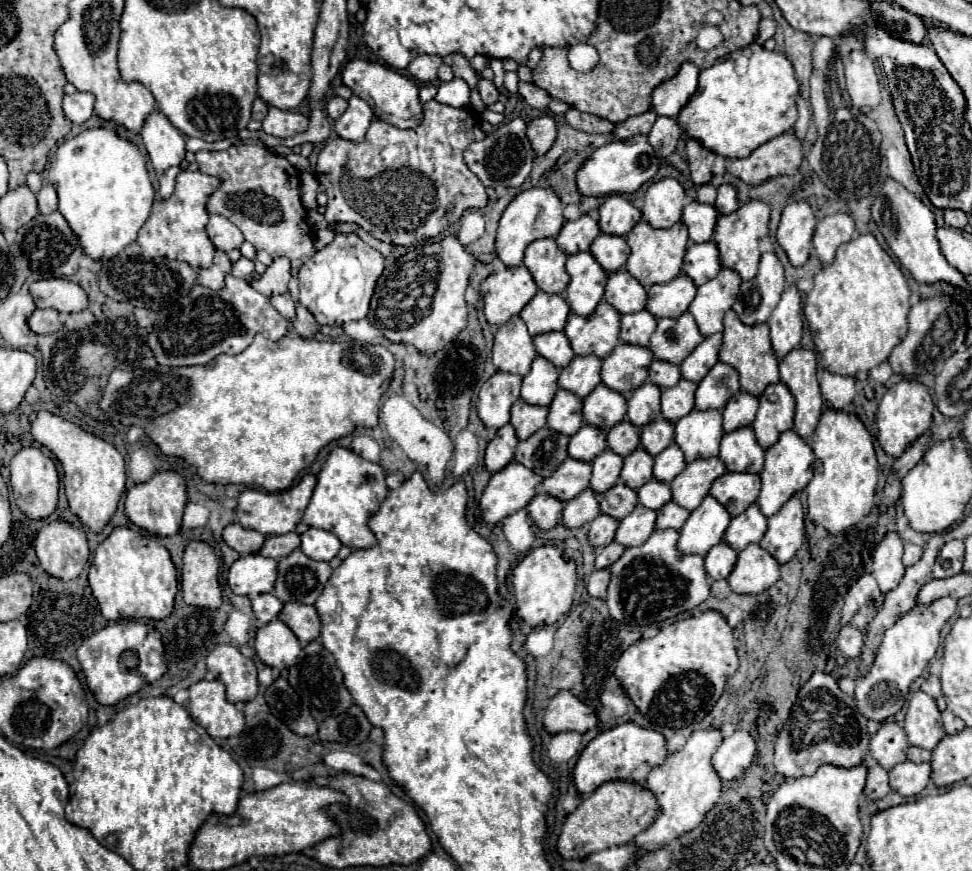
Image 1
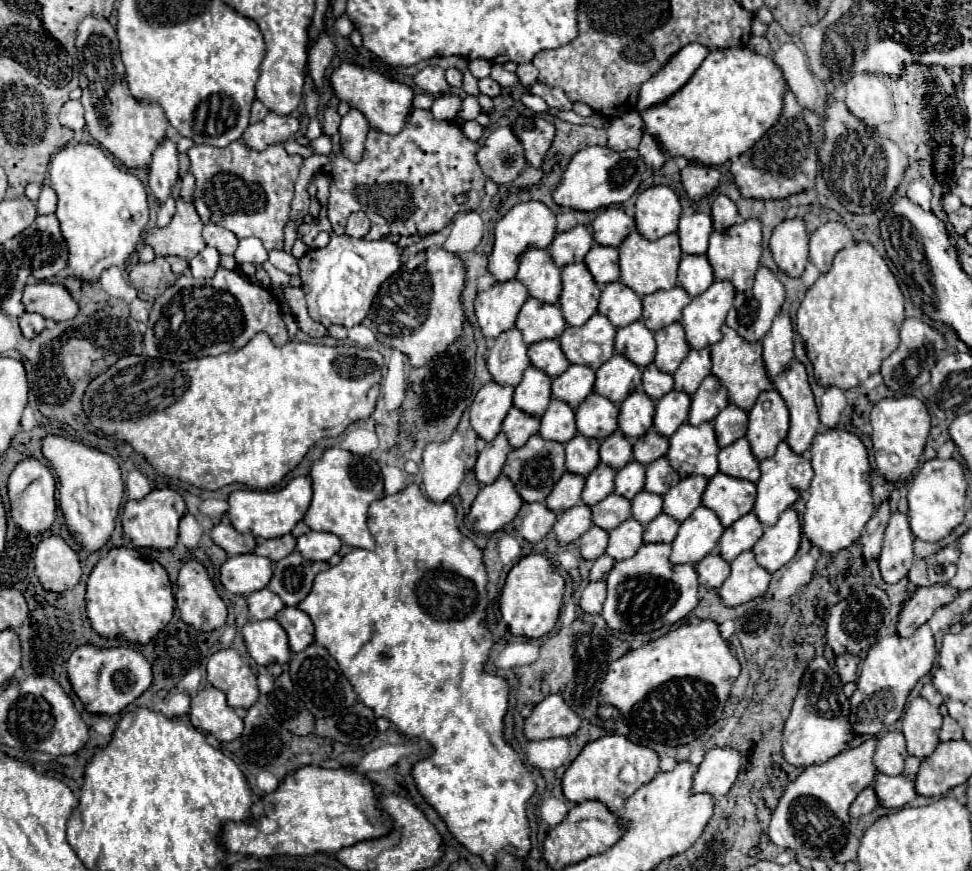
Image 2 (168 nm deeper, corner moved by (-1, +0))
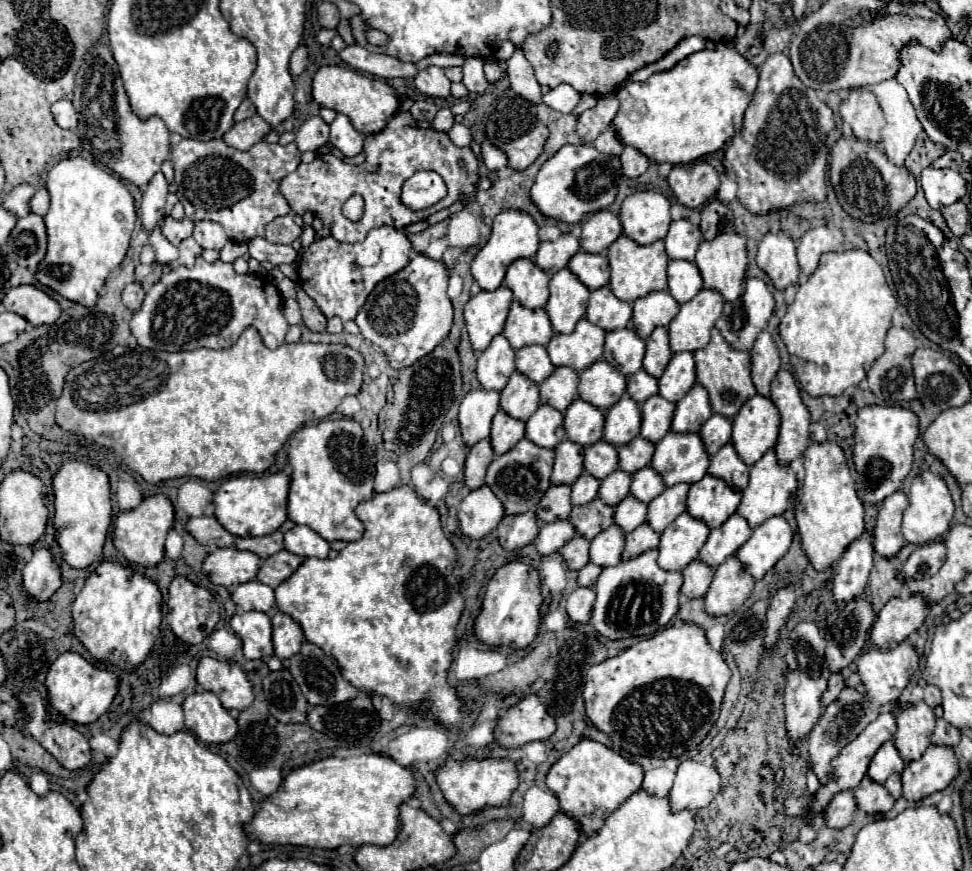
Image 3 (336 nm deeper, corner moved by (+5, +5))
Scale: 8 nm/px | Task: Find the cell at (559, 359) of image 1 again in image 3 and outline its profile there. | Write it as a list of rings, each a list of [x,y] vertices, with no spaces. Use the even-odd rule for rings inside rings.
[[[525,346],[515,352],[515,364],[521,374],[527,374],[535,384],[541,384],[555,366],[549,360],[549,354],[545,346]]]

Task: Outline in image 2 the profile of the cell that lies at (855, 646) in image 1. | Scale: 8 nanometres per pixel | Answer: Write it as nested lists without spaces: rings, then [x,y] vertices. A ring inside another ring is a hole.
[[[845,651],[845,655],[837,655],[837,659],[835,659],[837,673],[839,673],[843,683],[857,681],[857,665],[859,665],[859,661],[861,661],[861,657],[859,655],[849,655],[849,651]]]

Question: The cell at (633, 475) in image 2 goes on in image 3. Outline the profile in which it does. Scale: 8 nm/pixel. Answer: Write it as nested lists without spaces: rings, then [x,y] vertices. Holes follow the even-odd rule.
[[[615,470],[605,480],[601,480],[599,498],[607,502],[607,506],[617,506],[629,494],[629,486],[631,486],[631,474]]]

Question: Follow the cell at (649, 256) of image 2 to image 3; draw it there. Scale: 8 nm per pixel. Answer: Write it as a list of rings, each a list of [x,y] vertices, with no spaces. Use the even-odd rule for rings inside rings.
[[[619,236],[611,246],[609,246],[609,266],[611,266],[611,278],[609,278],[609,288],[611,292],[625,302],[633,302],[637,298],[643,298],[655,290],[665,290],[667,288],[667,254],[665,254],[665,244],[663,240],[657,240],[649,246],[639,246],[627,236]]]

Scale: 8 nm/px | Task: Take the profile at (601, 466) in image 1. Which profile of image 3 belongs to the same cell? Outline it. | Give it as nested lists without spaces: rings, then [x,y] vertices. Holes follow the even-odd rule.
[[[581,474],[577,478],[577,482],[571,486],[571,502],[577,504],[587,504],[597,496],[599,490],[599,480],[589,476],[589,474]]]

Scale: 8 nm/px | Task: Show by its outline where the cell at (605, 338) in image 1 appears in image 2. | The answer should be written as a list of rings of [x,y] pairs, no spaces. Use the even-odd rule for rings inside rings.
[[[595,313],[581,327],[567,327],[559,337],[561,349],[572,364],[585,364],[597,370],[615,353],[613,339],[615,327],[605,319],[605,315]]]

